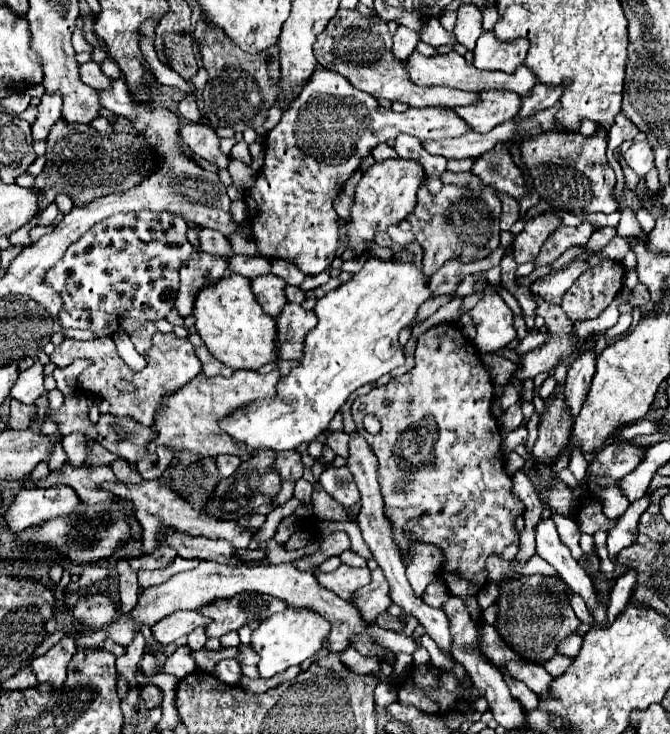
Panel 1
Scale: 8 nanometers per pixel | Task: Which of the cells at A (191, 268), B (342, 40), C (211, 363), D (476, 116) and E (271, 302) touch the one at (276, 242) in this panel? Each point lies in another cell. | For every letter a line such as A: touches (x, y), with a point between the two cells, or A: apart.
A: apart
B: touches (348, 81)
C: apart
D: touches (463, 119)
E: apart

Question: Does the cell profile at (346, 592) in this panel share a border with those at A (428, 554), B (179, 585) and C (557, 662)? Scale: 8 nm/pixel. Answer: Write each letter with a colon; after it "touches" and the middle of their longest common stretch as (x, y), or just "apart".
A: apart
B: touches (330, 589)
C: apart

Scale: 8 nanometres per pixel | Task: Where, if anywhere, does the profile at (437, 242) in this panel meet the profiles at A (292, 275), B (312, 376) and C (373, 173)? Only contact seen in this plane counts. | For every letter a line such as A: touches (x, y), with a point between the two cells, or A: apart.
A: apart
B: touches (424, 271)
C: touches (415, 202)

